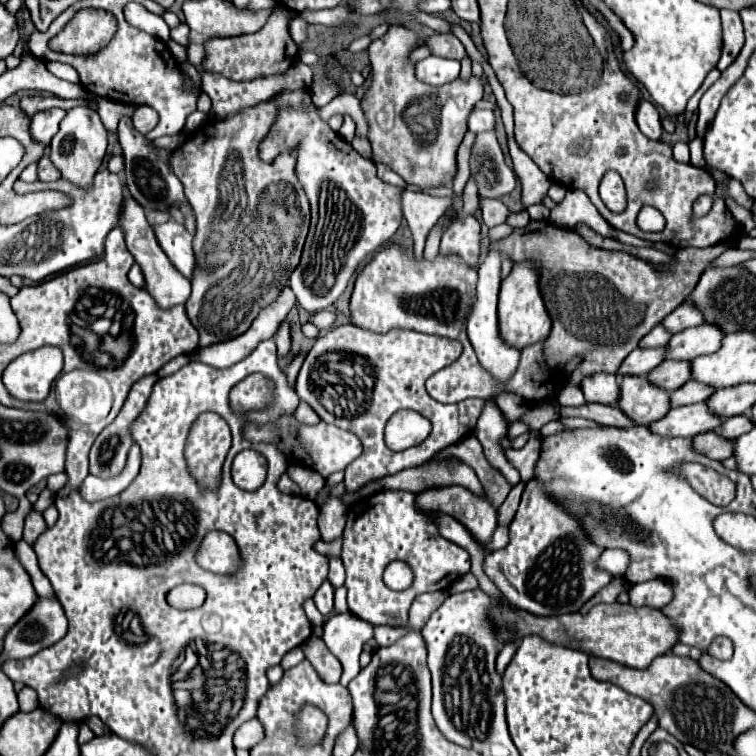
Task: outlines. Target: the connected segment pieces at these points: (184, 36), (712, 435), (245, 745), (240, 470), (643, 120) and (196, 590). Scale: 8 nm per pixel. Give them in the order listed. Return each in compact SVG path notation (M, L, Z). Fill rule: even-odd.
M181 23L177 29L171 29L171 39L183 47L189 47L189 27Z
M715 431L709 433L699 433L693 439L693 445L699 453L707 455L709 459L717 459L717 461L725 461L733 455L733 441L725 441L721 435L717 435Z
M251 719L247 723L243 723L233 737L233 745L237 749L251 749L253 745L257 745L263 739L263 725L257 719Z
M241 451L233 459L231 475L237 487L245 491L257 491L265 483L265 459L257 455L257 451Z
M649 101L639 103L637 125L643 131L643 135L647 135L651 141L661 141L663 125L661 125L661 119L659 119L659 111Z
M179 585L167 595L167 603L177 609L197 609L205 601L205 591L197 585Z

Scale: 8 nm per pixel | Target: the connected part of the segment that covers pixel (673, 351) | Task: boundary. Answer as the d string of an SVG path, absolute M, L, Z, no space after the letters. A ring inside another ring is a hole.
M697 325L689 327L671 337L667 343L667 359L695 359L699 355L713 353L721 347L725 333L719 325Z

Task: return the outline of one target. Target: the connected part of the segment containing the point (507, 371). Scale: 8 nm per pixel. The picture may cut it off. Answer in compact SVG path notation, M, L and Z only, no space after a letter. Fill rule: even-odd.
M489 249L485 255L485 261L479 267L479 283L477 283L477 303L469 315L467 321L467 333L469 333L469 341L481 361L481 365L493 373L493 377L497 377L499 381L505 381L519 363L519 351L513 349L511 345L505 345L505 341L501 341L501 331L499 331L499 319L497 319L497 293L499 293L499 283L501 283L501 259L503 255L497 249Z

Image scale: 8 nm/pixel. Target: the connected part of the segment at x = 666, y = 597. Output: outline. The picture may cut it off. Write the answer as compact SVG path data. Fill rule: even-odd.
M653 579L631 585L629 595L631 595L631 605L635 607L651 605L655 609L663 609L673 599L673 585L665 579Z

